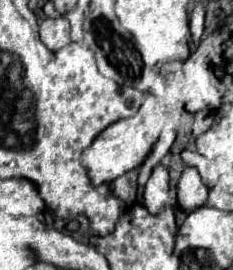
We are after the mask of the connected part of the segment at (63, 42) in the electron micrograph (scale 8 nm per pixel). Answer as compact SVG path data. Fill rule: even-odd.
M61 16L61 18L45 18L39 24L39 34L41 34L41 42L49 48L49 50L61 50L63 46L67 46L71 42L69 38L69 22Z

